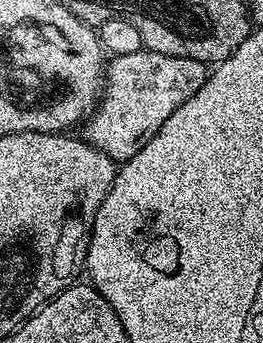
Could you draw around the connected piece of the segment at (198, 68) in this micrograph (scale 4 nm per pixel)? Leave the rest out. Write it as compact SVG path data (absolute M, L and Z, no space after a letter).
M142 48L131 56L113 58L103 82L103 93L93 115L84 123L84 137L115 164L129 162L167 124L167 116L178 110L207 77L206 63L175 56L163 56Z

